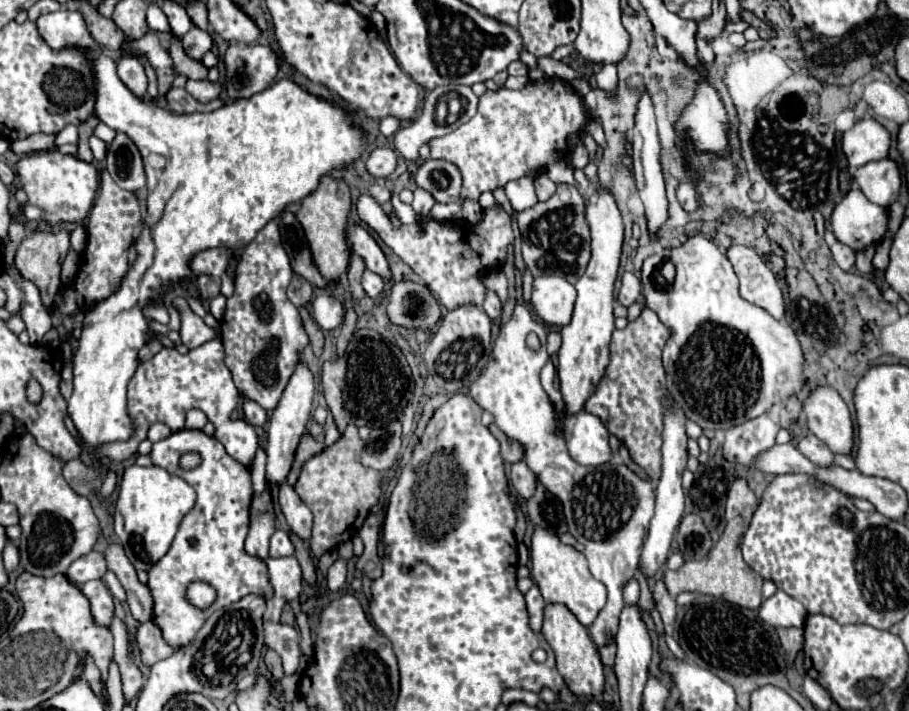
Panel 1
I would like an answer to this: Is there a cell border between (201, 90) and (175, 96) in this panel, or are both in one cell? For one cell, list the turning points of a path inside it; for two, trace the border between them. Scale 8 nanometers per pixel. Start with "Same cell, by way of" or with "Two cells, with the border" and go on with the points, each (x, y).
Two cells, with the border (185, 87), (185, 89), (197, 101), (200, 101), (204, 104), (219, 98)

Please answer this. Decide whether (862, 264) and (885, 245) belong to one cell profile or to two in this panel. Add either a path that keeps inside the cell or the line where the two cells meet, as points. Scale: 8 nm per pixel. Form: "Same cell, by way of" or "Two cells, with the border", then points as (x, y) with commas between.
Two cells, with the border (874, 270), (872, 260), (876, 255), (876, 246)

